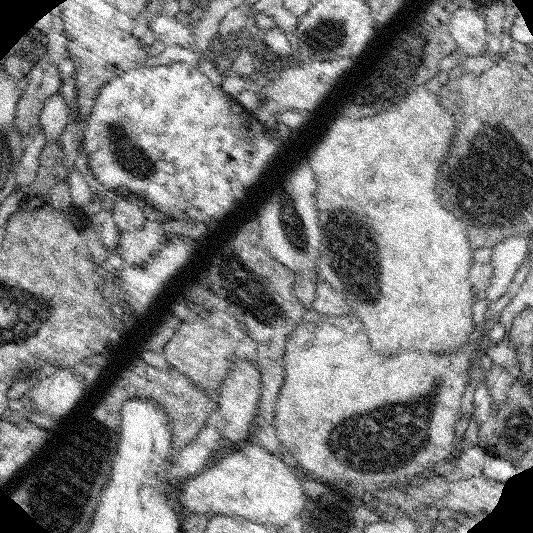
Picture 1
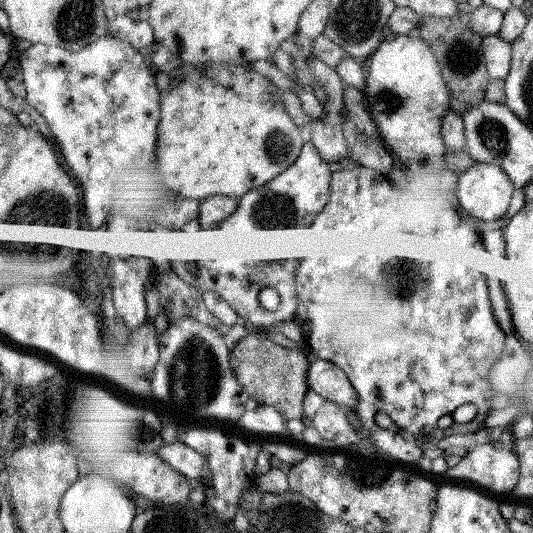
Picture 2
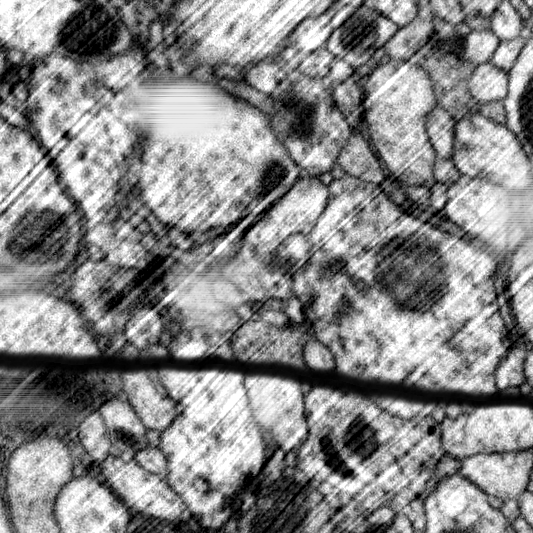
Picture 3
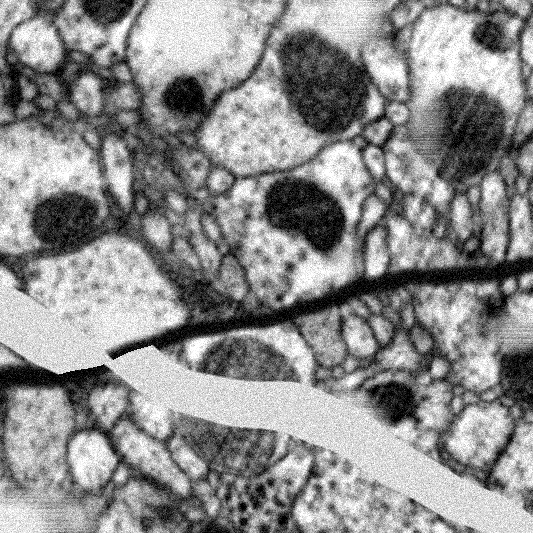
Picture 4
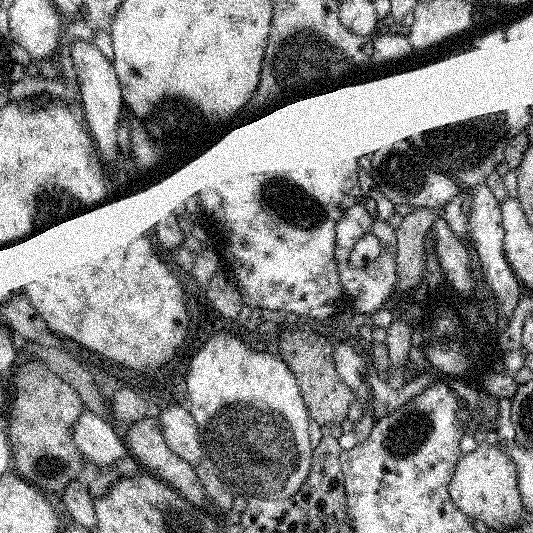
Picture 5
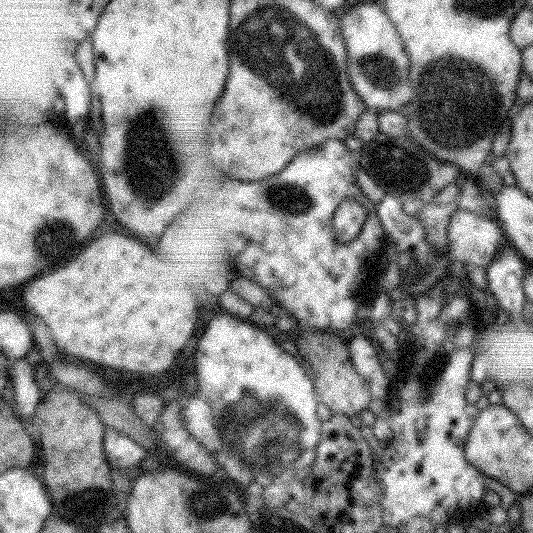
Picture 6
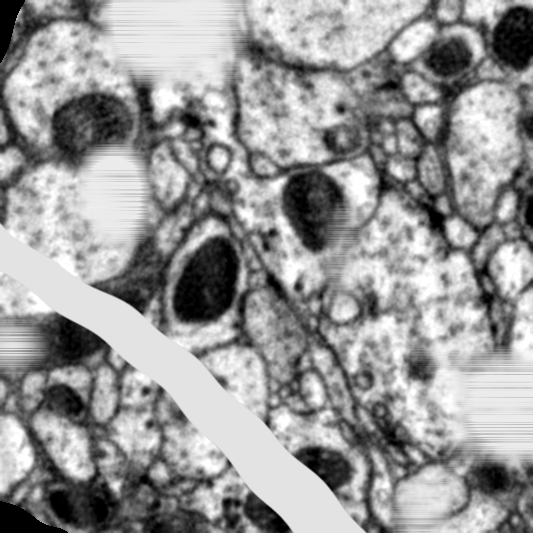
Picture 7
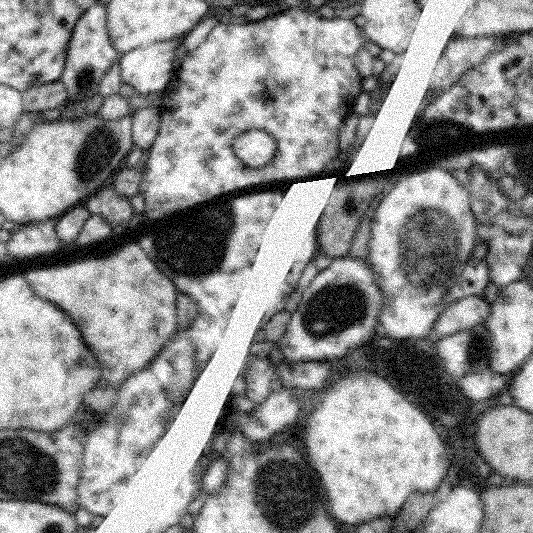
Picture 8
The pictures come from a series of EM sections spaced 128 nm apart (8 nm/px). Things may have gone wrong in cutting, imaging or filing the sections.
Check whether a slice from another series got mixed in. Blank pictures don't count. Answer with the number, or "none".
1

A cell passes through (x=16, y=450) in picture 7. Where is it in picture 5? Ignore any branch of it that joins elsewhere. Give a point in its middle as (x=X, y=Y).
(x=97, y=440)

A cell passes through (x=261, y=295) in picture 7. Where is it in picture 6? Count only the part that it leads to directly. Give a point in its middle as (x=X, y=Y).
(x=340, y=386)

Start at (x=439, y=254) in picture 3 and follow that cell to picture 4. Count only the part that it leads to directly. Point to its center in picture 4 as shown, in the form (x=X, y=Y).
(x=456, y=295)

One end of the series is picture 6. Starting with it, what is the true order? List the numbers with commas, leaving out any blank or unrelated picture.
6, 5, 4, 8, 7, 2, 3

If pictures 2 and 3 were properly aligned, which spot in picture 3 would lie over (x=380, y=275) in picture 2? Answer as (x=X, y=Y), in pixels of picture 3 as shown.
(x=386, y=270)

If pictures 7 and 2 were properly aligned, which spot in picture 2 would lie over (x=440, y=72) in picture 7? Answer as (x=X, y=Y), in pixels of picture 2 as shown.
(x=355, y=34)

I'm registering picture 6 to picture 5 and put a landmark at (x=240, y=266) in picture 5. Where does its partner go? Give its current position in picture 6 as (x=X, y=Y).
(x=241, y=272)

